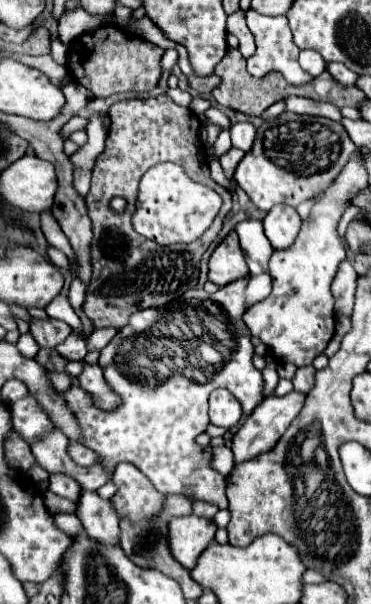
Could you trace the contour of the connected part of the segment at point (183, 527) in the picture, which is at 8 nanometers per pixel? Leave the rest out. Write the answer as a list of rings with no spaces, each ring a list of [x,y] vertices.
[[[196,514],[178,516],[170,522],[170,550],[172,556],[188,570],[196,566],[198,556],[208,548],[216,534],[214,520]]]

